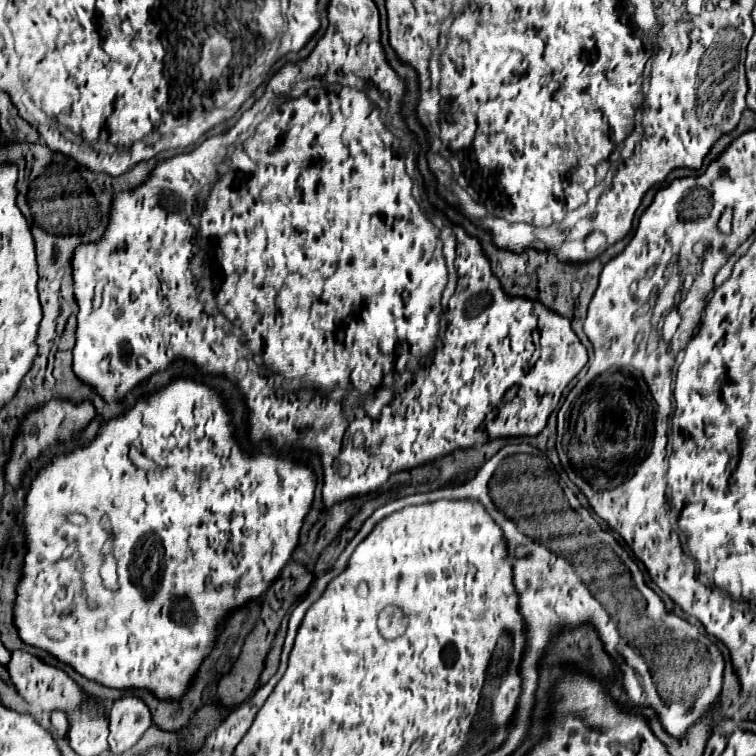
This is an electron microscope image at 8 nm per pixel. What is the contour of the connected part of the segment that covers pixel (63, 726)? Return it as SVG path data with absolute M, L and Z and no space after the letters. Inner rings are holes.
M54 711L54 713L52 713L52 723L54 723L58 735L66 735L66 733L68 733L68 717L66 717L64 713Z

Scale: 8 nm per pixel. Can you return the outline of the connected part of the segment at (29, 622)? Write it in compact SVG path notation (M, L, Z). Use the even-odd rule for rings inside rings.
M184 379L184 381L170 381L166 387L142 395L134 407L126 409L122 415L106 421L106 425L100 429L94 441L76 447L70 453L64 455L54 455L50 463L46 463L36 477L32 479L32 485L28 489L24 507L18 515L22 527L24 527L24 543L26 543L26 557L22 563L22 579L18 583L18 595L16 595L16 611L14 611L14 623L18 627L18 635L24 643L38 647L46 653L50 653L54 659L58 659L64 665L70 665L76 673L82 677L96 681L100 685L112 687L112 689L148 689L158 697L160 701L180 701L186 691L190 689L192 679L196 677L202 661L212 653L216 647L216 637L220 631L220 625L226 625L228 615L246 603L260 599L266 589L280 577L282 569L286 563L292 559L292 553L298 545L300 539L300 529L304 525L304 517L308 515L312 501L314 501L314 489L316 489L316 475L314 471L298 463L292 457L278 457L272 453L264 451L244 451L238 439L234 437L234 427L232 427L232 413L226 407L226 401L222 395L218 395L214 389L196 383L194 379ZM136 445L144 457L152 457L156 463L156 469L152 471L142 471L138 469L130 459L128 459L128 447ZM80 513L88 519L86 527L78 527L66 521L66 515ZM102 519L108 519L110 525L102 525ZM108 535L114 535L114 557L116 565L120 571L120 585L116 591L106 589L102 585L100 577L100 565L104 561L101 554L103 544ZM50 627L60 627L66 635L60 641L52 641L46 635L46 629ZM104 627L112 627L114 633L108 633Z

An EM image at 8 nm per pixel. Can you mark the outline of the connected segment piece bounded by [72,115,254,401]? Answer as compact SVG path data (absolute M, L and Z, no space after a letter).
M244 115L244 121L240 119L230 133L210 137L192 153L162 161L142 187L116 193L110 225L104 237L92 245L80 245L74 253L74 295L80 307L74 347L74 373L80 377L80 381L92 385L106 401L122 399L140 381L164 369L178 357L192 359L208 373L228 373L226 357L214 357L214 363L210 357L214 351L224 353L224 349L214 349L216 343L222 343L222 329L218 329L214 325L214 317L210 317L219 313L214 298L208 296L208 315L204 311L204 303L198 301L198 277L190 267L190 261L196 255L196 229L190 225L190 213L198 203L198 195L206 195L212 187L212 175L220 171L226 149L238 139L238 135L250 131L254 121L248 123L246 117L248 115Z

